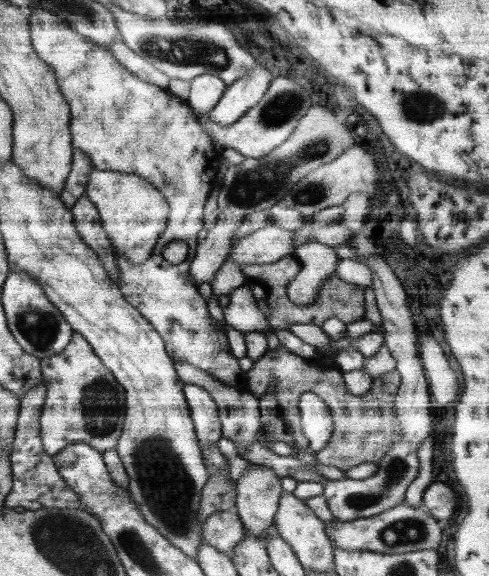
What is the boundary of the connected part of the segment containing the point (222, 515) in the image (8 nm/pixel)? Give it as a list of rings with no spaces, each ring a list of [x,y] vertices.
[[[235,507],[208,516],[202,526],[204,543],[230,555],[245,538],[245,528]]]

